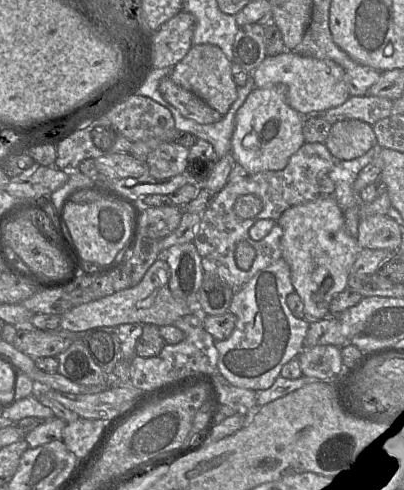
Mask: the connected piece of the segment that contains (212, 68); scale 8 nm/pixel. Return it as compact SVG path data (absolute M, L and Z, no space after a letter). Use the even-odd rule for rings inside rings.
M216 45L192 46L187 55L171 68L170 78L180 87L196 94L222 116L228 113L238 97L238 86L233 79L233 64Z

